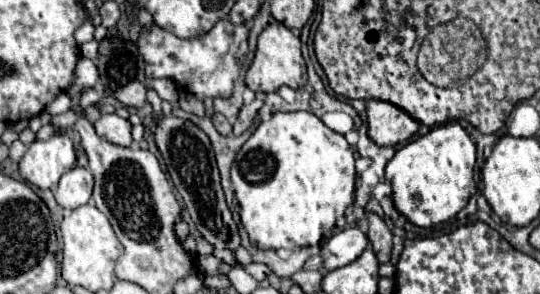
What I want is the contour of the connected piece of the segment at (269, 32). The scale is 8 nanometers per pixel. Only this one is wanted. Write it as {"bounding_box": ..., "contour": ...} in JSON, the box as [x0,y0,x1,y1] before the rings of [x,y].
{"bounding_box":[245,22,307,94],"contour":[[[273,22],[261,32],[257,40],[257,52],[247,70],[245,82],[253,92],[265,92],[265,94],[277,92],[281,86],[297,90],[307,84],[307,68],[301,56],[301,42],[287,26],[281,26],[281,22]]]}

